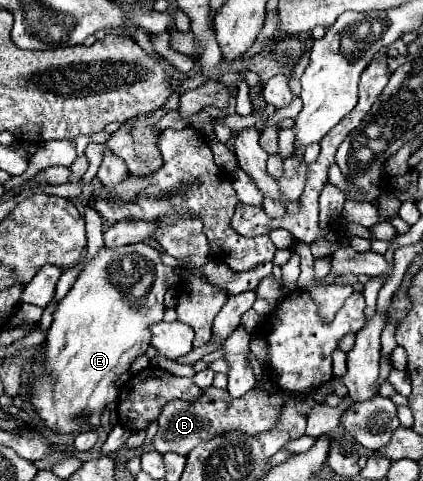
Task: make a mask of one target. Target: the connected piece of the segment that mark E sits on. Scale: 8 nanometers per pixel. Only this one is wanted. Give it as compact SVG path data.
M133 243L115 249L109 247L99 249L99 253L87 261L71 291L59 301L59 307L53 313L53 325L47 333L45 377L35 377L31 383L31 403L37 409L39 417L43 419L45 427L59 433L79 433L85 427L93 429L99 427L101 411L105 409L107 403L115 401L119 395L119 391L115 389L115 381L119 379L119 375L129 371L129 367L137 357L141 357L147 351L151 343L149 327L153 323L163 321L163 295L171 285L181 283L183 279L187 279L187 275L195 275L225 289L229 295L239 295L247 289L255 289L259 281L271 273L271 269L273 263L263 263L249 273L239 273L231 271L221 263L207 261L201 269L187 271L179 267L167 267L161 261L161 253L147 243Z

